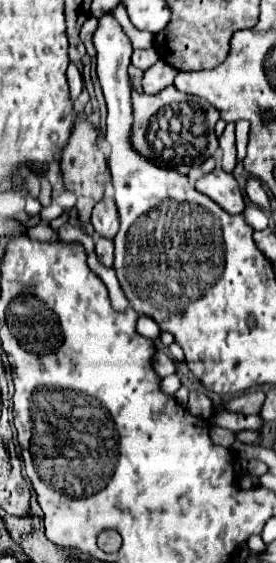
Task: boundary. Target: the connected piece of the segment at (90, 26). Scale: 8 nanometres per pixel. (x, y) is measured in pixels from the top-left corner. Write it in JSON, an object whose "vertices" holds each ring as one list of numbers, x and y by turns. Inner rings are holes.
{"vertices":[[89,18,89,20,83,24,83,28,81,28,81,40,83,40,83,44,85,44,89,56,95,54,95,50,93,50,93,40,91,40,95,28,97,28,97,18]]}

